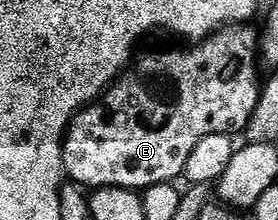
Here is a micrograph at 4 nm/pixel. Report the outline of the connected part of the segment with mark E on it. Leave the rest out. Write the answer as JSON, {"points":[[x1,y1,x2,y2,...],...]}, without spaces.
{"points":[[229,25,207,39,199,40,195,45,188,45,185,51,156,51,145,59,137,58,134,63,136,71,129,70,120,76,95,103,88,104,82,111,78,111,68,126,68,132,64,135,64,173,73,184,84,189,99,189,102,187,126,187,129,191,143,192,145,187,153,187,159,183,171,183,179,180,186,169,186,161,190,161,190,153,202,141,202,137,211,135,230,135,244,133,248,128,248,122,259,103,262,88,262,76,256,72,258,65,258,31,252,25]]}

